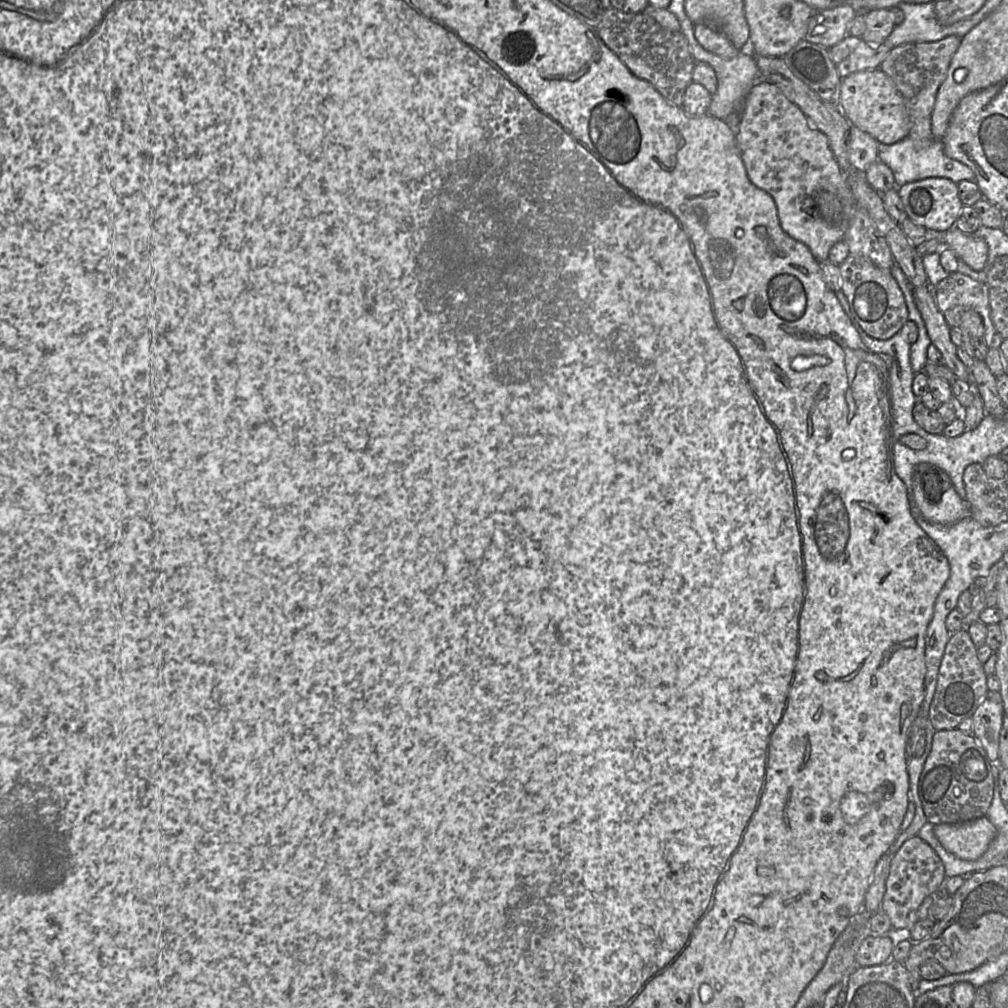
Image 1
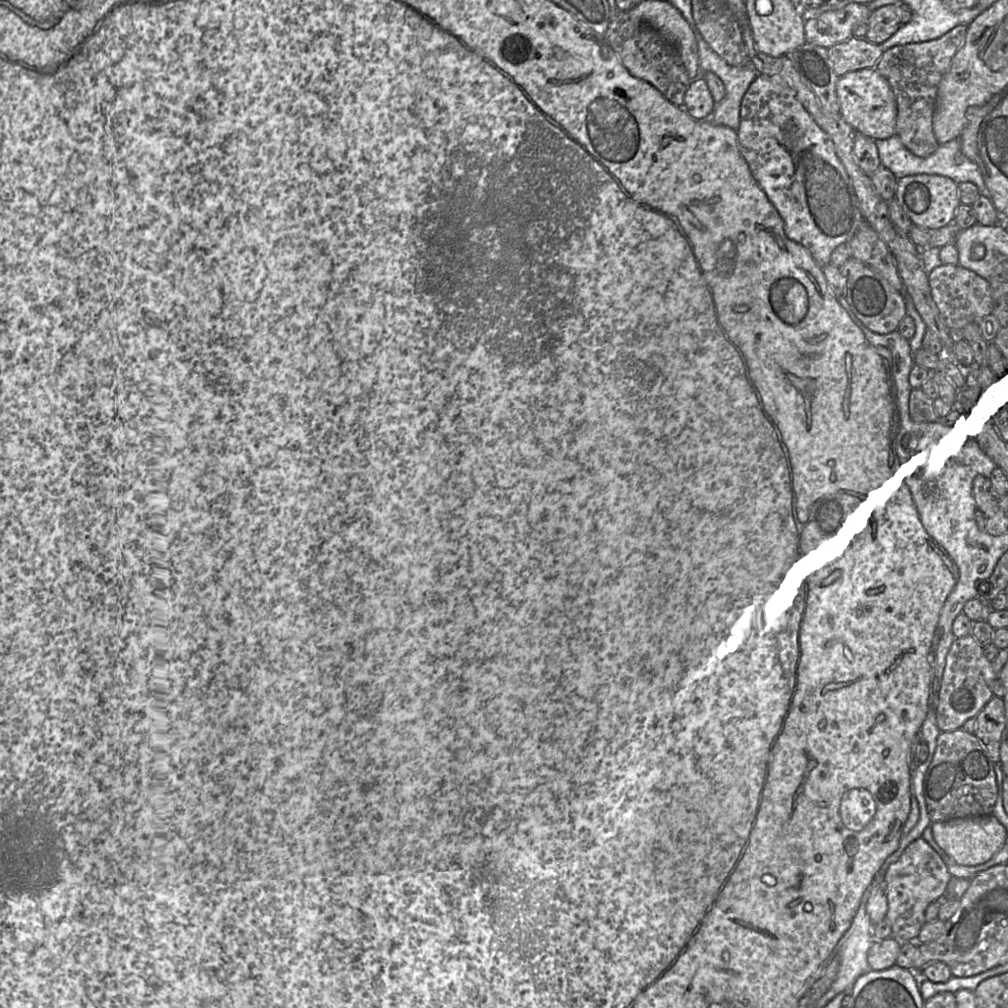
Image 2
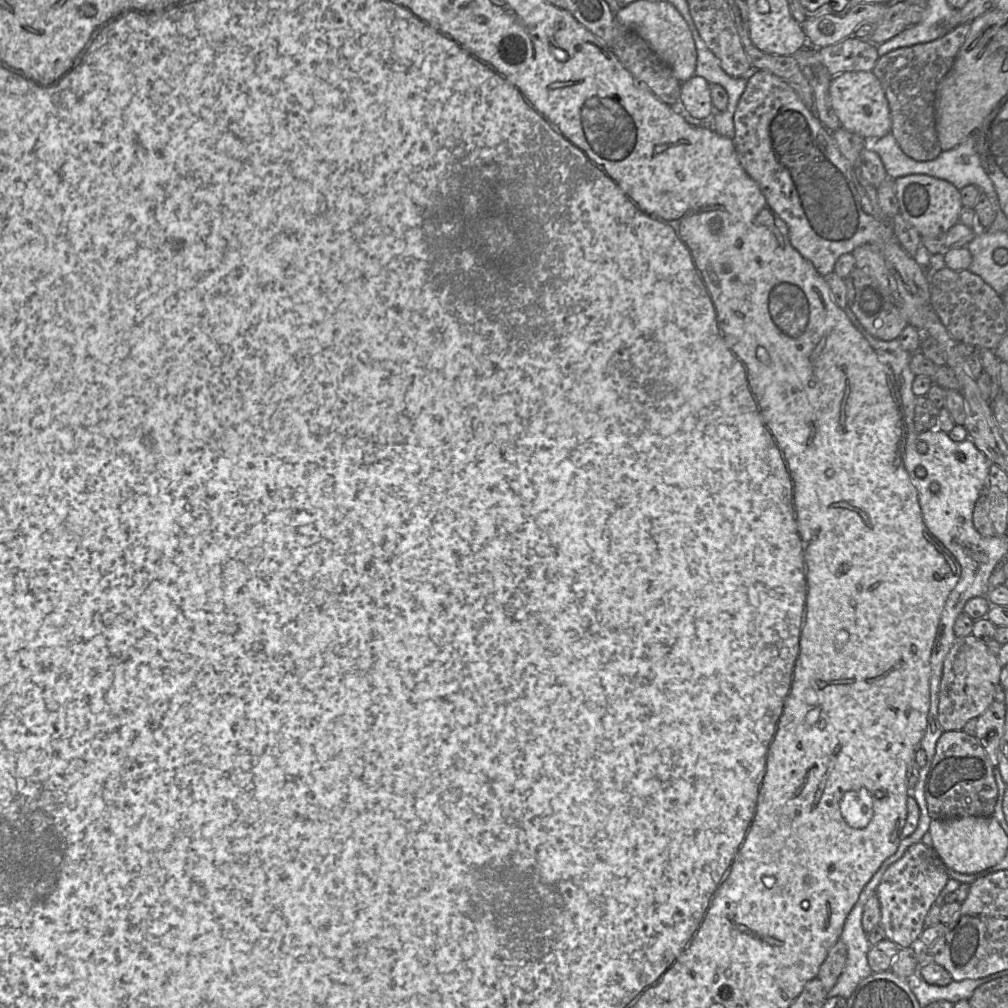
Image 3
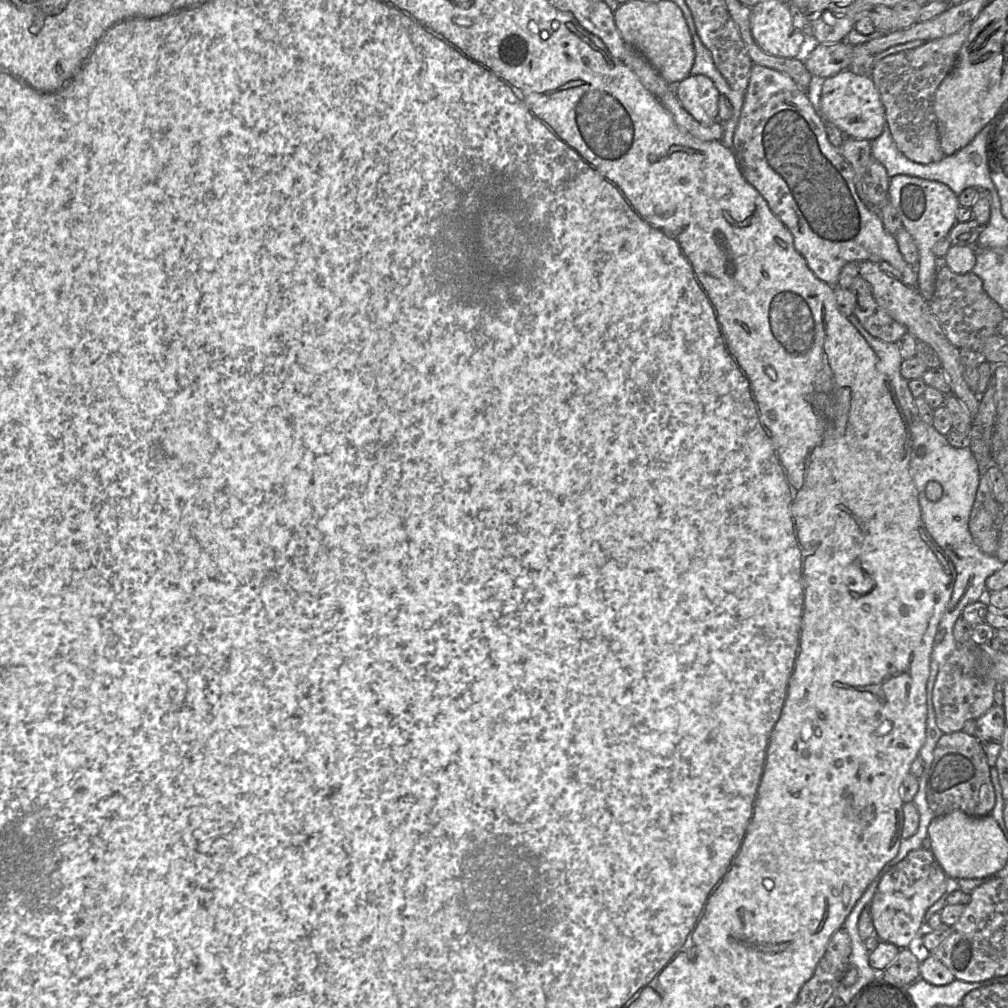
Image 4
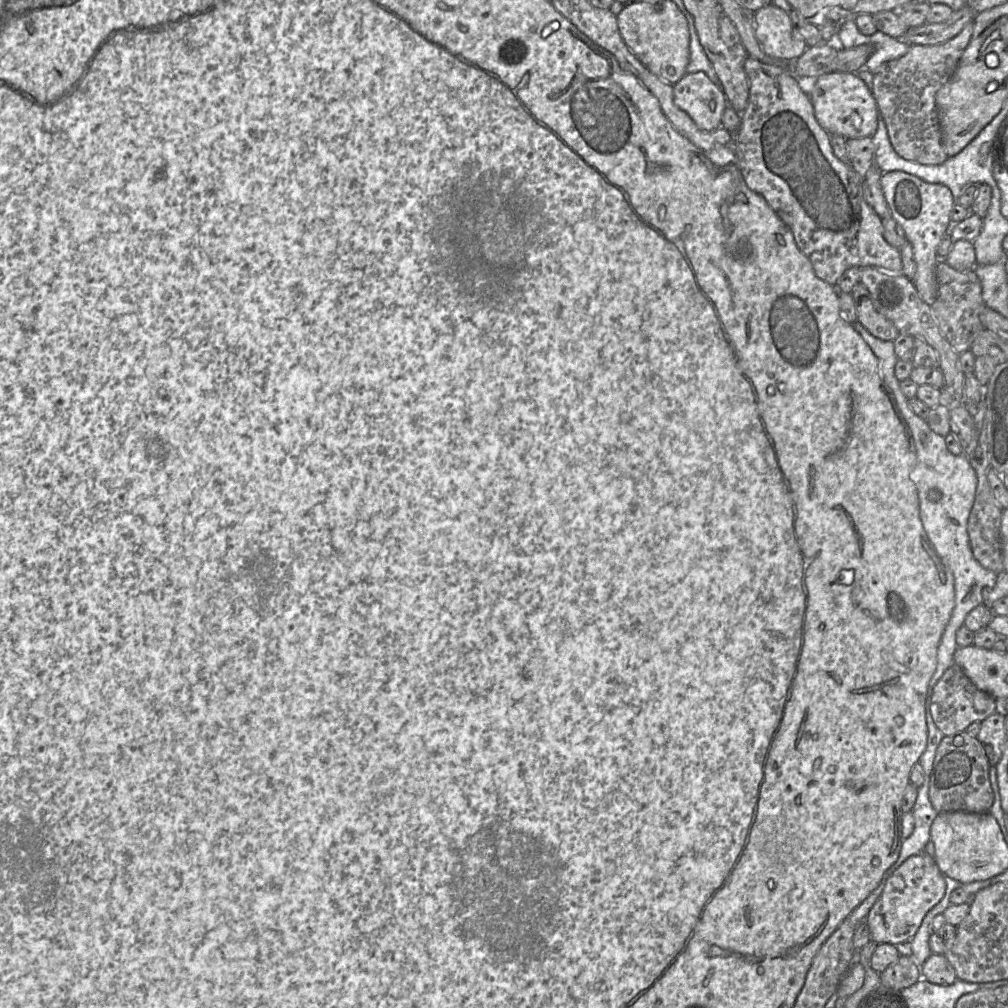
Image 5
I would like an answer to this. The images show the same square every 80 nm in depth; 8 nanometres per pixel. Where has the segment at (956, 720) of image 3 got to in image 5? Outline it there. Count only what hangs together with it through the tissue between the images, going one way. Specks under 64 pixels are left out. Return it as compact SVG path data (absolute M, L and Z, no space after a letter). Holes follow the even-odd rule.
M953 663L945 670L933 689L931 713L937 727L946 736L965 731L974 721L982 721L996 711L996 699L978 689L962 668Z

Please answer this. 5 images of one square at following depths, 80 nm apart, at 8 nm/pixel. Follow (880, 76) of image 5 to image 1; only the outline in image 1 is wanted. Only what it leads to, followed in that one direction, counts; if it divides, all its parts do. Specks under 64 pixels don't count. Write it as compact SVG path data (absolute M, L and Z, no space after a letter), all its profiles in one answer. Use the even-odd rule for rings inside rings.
M950 35L946 38L935 42L923 43L907 43L895 48L892 48L879 66L887 76L894 82L896 88L903 97L904 104L910 120L910 132L908 138L912 139L916 147L927 146L935 140L932 134L932 113L939 87L947 77L949 65L952 56L957 51L961 44L961 38L956 35Z

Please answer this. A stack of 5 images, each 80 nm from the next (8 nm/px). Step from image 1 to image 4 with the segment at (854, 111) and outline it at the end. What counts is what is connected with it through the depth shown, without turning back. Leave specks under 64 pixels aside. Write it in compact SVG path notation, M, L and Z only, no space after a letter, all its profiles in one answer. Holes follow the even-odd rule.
M844 70L824 79L815 104L824 121L832 123L850 138L873 141L886 127L885 108L870 75Z

